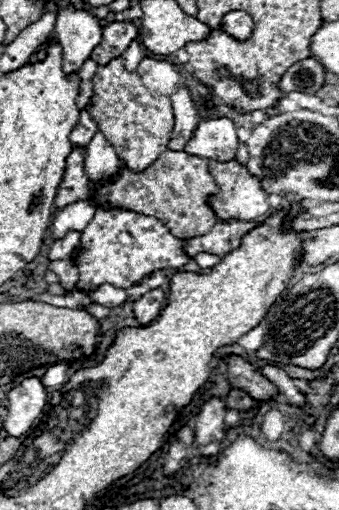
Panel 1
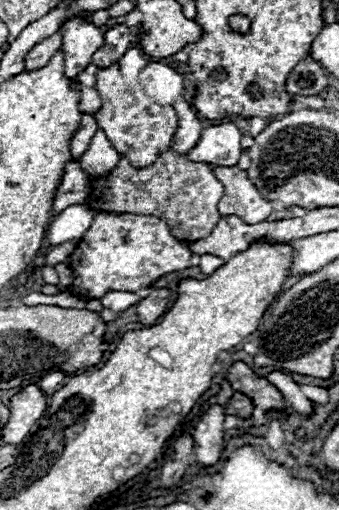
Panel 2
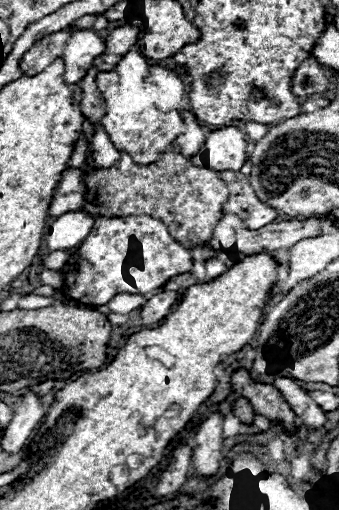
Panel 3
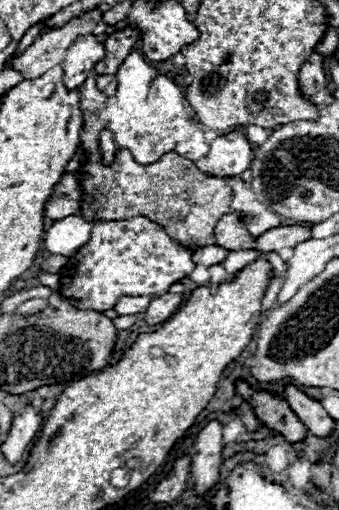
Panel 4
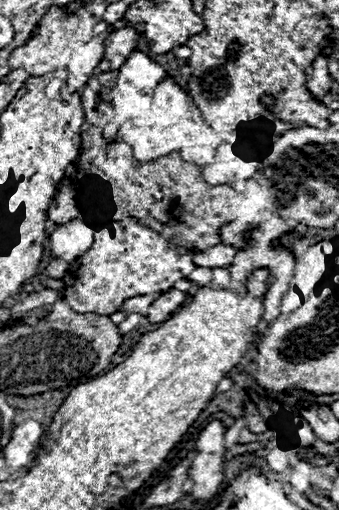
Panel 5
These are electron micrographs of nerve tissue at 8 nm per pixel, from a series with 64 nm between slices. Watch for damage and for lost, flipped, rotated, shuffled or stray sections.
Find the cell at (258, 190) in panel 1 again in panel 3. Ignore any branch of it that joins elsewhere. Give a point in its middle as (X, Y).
(255, 215)

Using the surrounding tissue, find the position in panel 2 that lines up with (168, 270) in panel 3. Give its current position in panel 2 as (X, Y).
(168, 270)

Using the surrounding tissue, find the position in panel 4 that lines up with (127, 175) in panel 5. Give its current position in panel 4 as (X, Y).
(130, 178)

